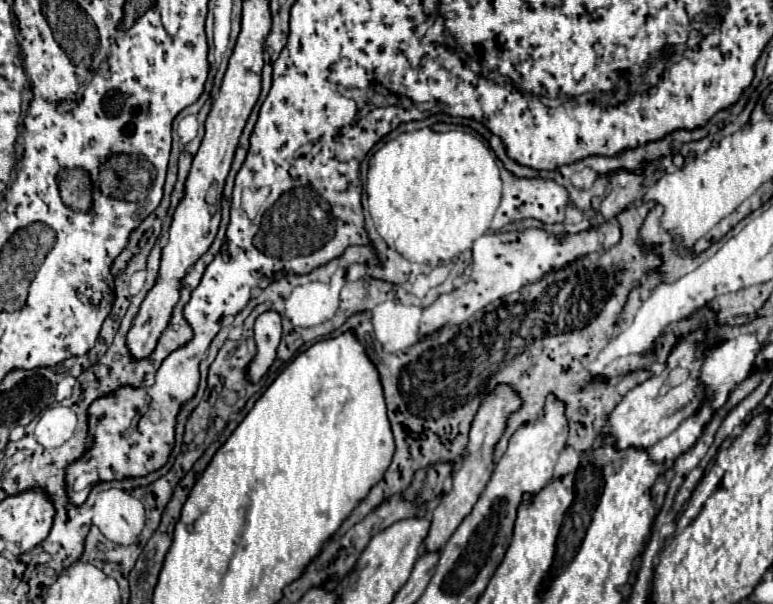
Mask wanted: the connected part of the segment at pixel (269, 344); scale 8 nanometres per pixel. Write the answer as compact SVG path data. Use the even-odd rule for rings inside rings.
M272 310L260 314L254 324L254 340L256 340L258 352L248 366L250 382L258 382L276 360L276 348L280 344L280 336L282 336L280 316Z

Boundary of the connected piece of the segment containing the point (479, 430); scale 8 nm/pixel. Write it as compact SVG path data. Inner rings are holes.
M496 386L496 390L490 394L490 398L486 398L474 418L472 430L470 430L470 456L468 460L452 474L452 490L446 492L440 500L440 504L434 508L432 512L432 520L430 520L430 530L428 536L424 538L424 552L440 552L446 542L450 540L450 536L456 532L456 528L460 526L460 522L472 512L474 504L478 502L482 490L486 488L486 482L490 480L492 474L492 448L494 444L500 440L502 432L504 432L504 424L506 418L518 410L520 406L520 398L508 388L508 386Z

